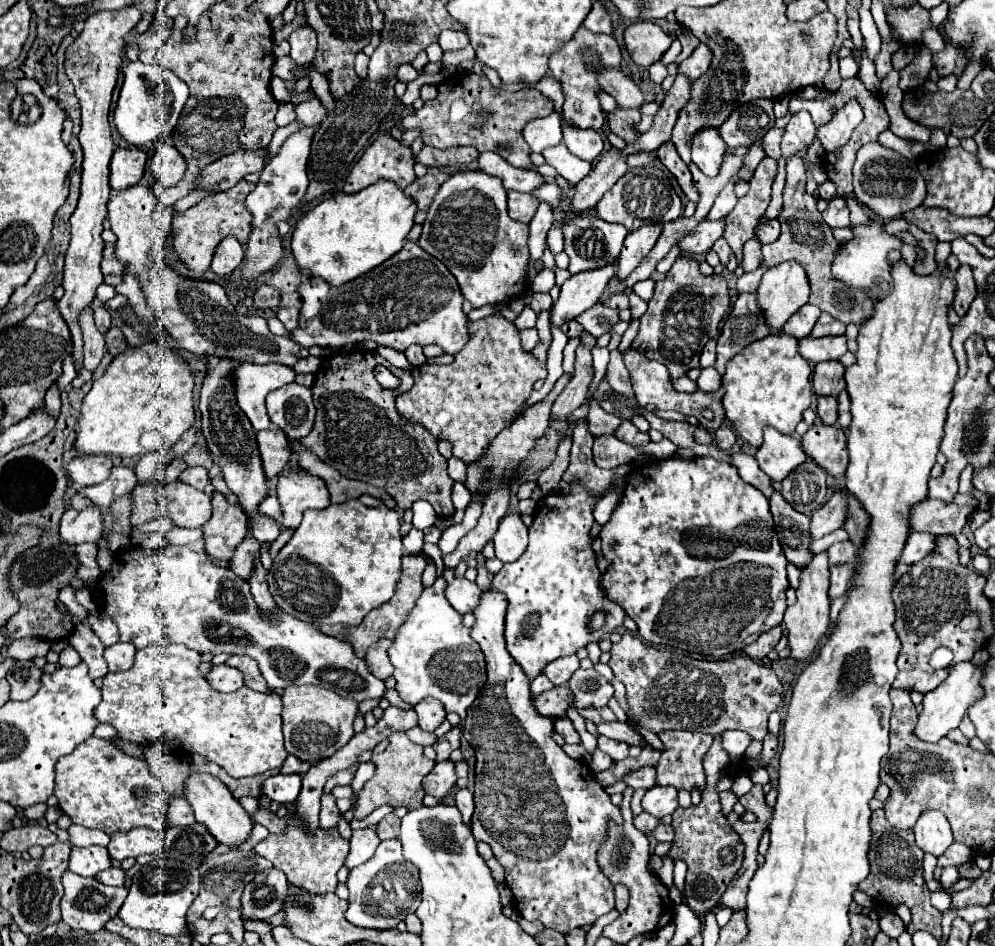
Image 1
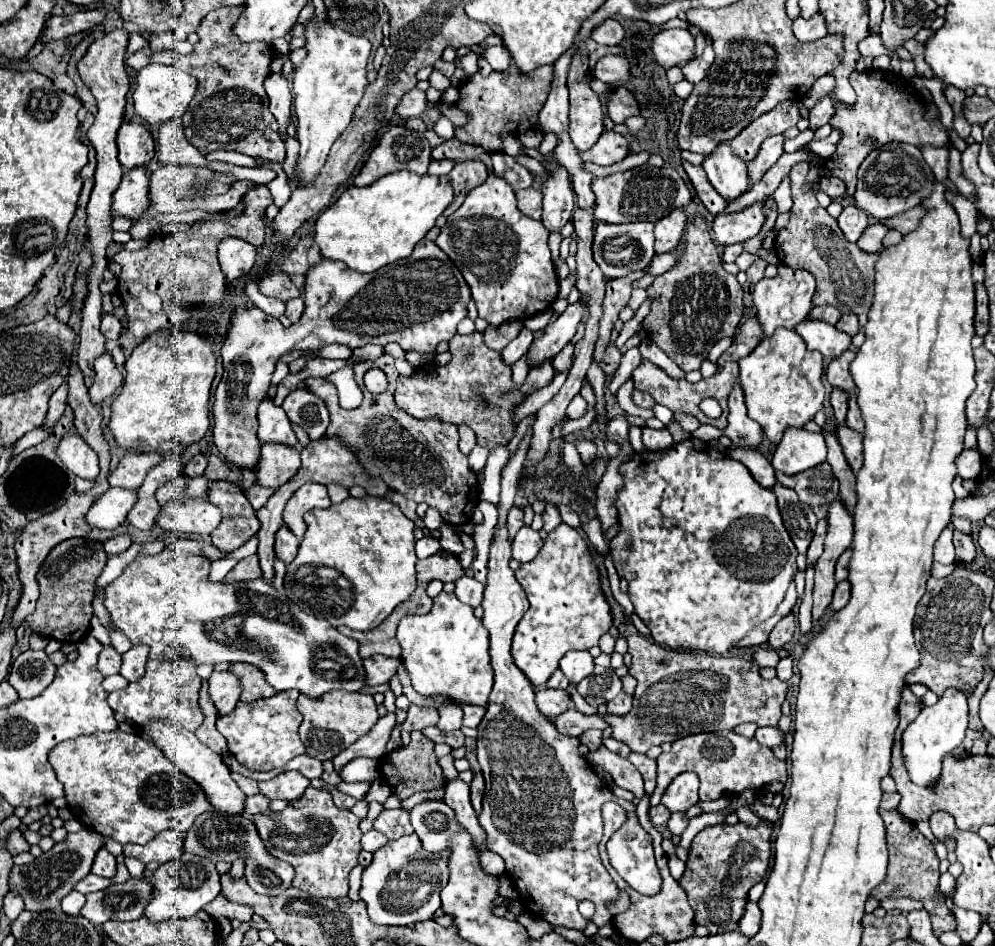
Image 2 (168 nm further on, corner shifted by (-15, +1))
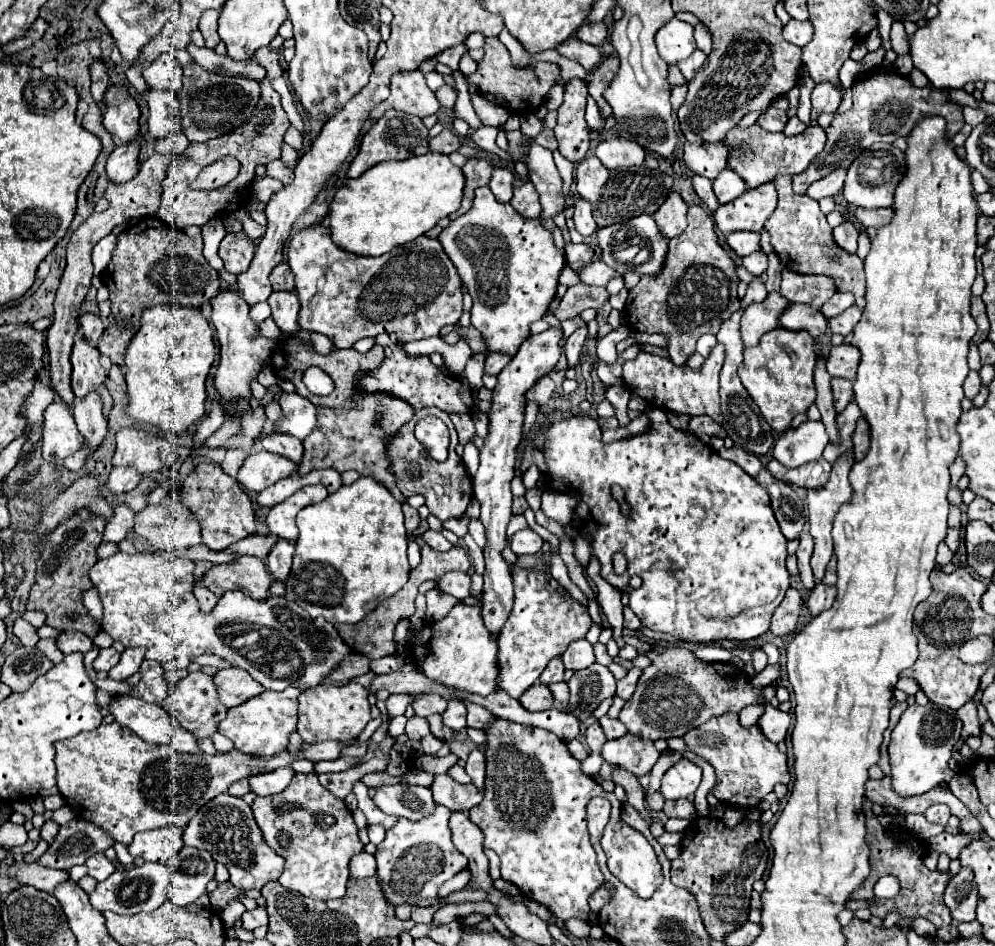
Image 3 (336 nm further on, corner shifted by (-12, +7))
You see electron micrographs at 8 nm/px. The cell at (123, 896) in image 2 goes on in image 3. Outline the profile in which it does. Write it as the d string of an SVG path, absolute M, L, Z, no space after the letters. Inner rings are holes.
M145 863L131 871L115 871L105 881L97 883L95 891L89 895L91 905L97 911L113 911L119 915L133 915L141 911L155 911L167 899L167 885L171 879L171 871L159 863Z

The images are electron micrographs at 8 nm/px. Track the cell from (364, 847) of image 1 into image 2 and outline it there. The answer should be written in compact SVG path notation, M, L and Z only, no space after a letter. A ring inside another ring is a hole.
M374 829L362 835L362 849L364 849L364 851L376 853L376 851L378 851L378 849L382 849L386 843L388 843L388 839L386 839L382 833L374 831Z

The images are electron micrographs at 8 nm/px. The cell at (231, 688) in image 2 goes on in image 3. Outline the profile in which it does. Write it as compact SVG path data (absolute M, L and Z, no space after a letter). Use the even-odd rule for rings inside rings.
M193 671L171 687L171 693L163 707L169 711L169 715L173 715L173 719L177 719L177 723L181 723L181 727L185 727L187 731L193 731L193 735L201 739L201 737L211 737L217 731L217 725L225 719L227 707L217 697L219 693L217 693L213 675L207 675L203 671Z

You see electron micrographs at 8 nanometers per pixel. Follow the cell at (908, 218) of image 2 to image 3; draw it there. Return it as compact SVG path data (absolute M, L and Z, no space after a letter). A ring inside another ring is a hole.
M893 207L887 209L873 209L873 211L865 211L865 209L857 209L855 217L861 221L863 227L883 227L887 223L891 223L893 219Z

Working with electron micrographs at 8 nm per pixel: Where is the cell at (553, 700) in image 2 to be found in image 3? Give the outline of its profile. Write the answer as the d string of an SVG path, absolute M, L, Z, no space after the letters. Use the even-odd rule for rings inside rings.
M535 683L519 697L519 701L527 711L543 711L553 707L553 693L547 685Z

